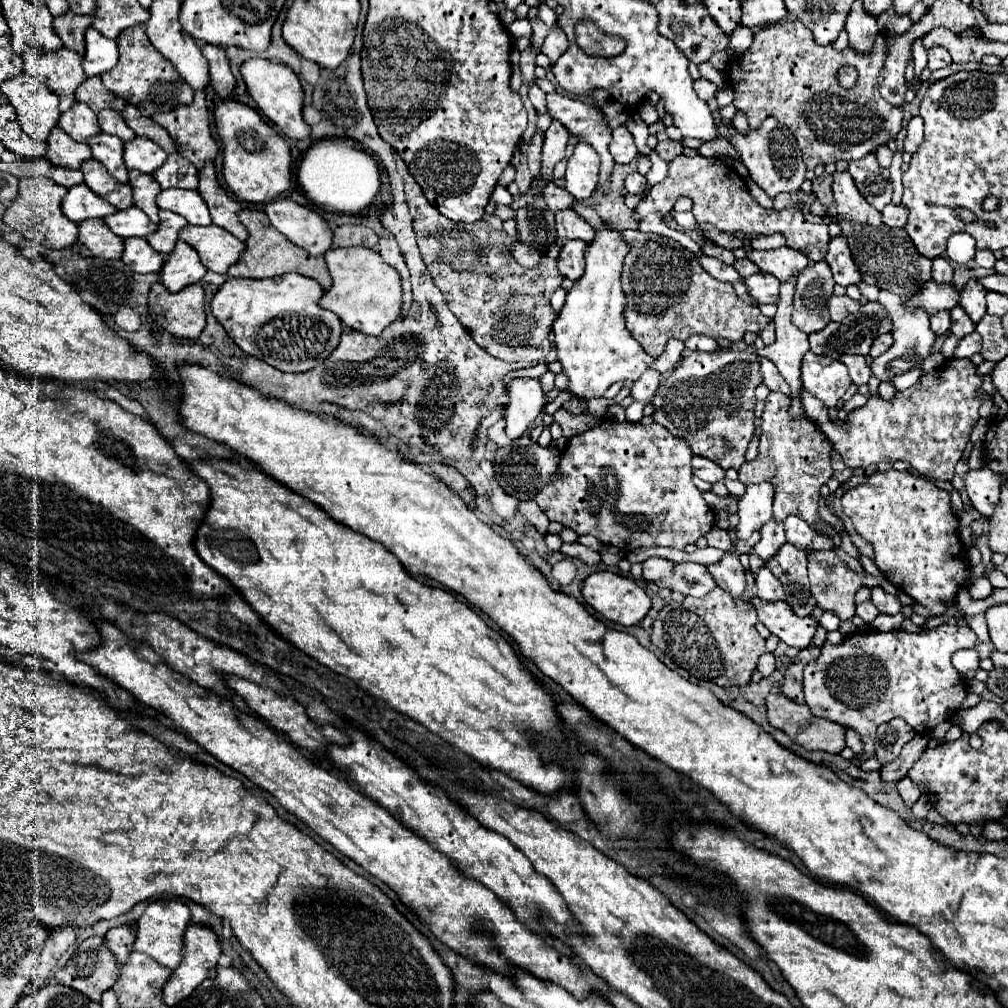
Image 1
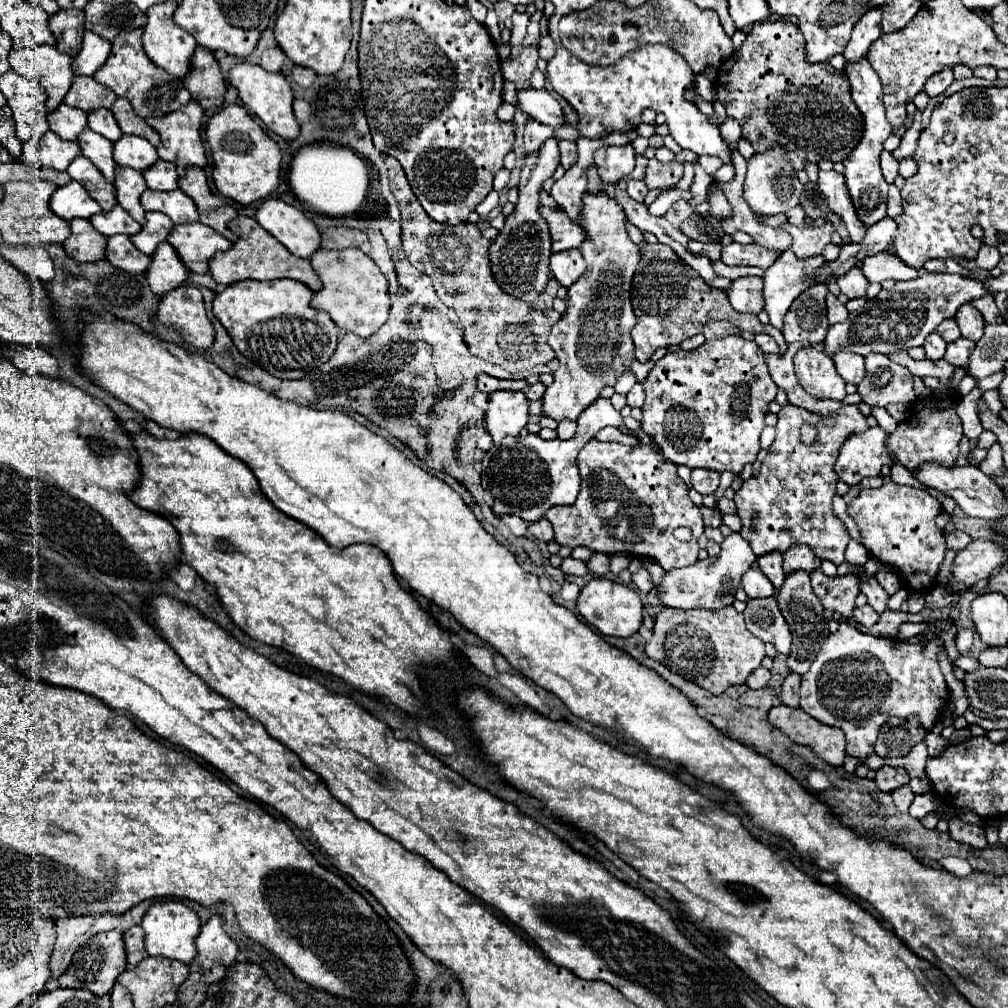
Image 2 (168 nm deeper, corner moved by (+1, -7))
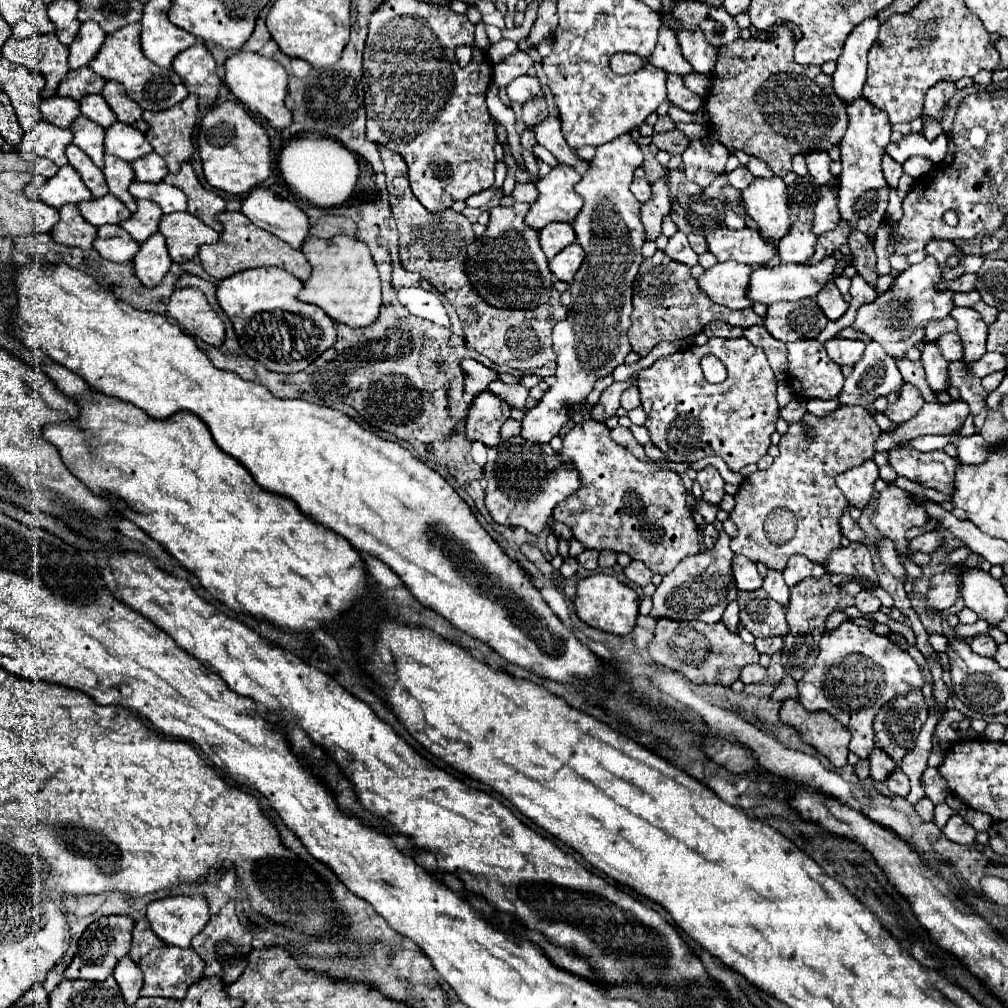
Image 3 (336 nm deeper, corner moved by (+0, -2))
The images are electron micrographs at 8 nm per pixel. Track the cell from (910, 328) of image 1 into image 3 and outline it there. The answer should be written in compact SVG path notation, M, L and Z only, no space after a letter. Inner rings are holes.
M869 341L863 359L855 365L849 379L845 379L843 393L839 393L841 405L869 405L879 397L887 397L893 391L903 389L905 379L901 377L897 363L889 357L883 347Z

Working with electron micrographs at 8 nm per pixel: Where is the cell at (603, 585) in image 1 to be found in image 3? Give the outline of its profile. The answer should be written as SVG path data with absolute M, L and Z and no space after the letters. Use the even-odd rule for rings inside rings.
M595 573L577 583L577 595L573 599L575 611L591 627L597 627L601 631L613 633L613 635L629 635L635 627L635 619L639 615L639 597L635 589L621 583L613 575Z

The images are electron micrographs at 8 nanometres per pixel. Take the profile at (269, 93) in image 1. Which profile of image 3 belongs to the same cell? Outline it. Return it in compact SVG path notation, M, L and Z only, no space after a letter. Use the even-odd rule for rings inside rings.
M239 51L231 55L225 61L225 83L231 89L231 93L243 101L243 105L251 111L255 119L265 121L269 127L283 131L293 123L291 111L285 107L285 97L287 97L287 73L283 65L279 65L273 59L267 59L257 53L247 53Z

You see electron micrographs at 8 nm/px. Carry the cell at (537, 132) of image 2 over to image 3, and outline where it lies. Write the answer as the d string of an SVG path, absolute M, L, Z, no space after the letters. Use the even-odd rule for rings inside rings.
M535 97L535 101L529 101L527 105L523 105L523 123L527 129L533 129L547 117L549 117L549 111L543 97Z

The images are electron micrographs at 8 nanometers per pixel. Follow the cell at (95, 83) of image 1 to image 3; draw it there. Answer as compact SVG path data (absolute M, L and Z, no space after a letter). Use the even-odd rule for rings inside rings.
M83 67L83 69L67 73L67 77L63 79L63 83L57 89L57 95L79 101L85 95L101 93L103 87L105 87L105 79L99 77L97 73L93 73L89 67Z

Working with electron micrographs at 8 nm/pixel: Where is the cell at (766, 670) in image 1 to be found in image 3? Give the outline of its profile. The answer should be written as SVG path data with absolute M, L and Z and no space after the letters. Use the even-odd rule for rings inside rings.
M747 665L747 667L743 667L739 679L741 679L745 685L749 685L749 683L759 683L759 681L763 681L765 675L767 675L767 669L765 669L765 667L761 667L761 665Z

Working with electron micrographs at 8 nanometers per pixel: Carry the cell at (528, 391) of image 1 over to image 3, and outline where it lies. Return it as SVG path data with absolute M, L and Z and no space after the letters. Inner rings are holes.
M491 391L479 393L467 411L467 439L483 441L487 447L495 447L501 443L501 425L511 417L511 405L493 395Z

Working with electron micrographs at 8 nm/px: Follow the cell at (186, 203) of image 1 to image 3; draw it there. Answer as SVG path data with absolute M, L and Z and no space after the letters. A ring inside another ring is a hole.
M131 183L129 193L135 199L149 199L155 201L163 213L175 213L175 211L187 211L187 197L181 189L167 185L167 183Z

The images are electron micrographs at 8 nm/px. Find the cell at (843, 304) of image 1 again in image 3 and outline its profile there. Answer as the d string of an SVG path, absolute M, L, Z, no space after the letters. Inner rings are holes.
M835 283L825 285L825 289L817 295L817 303L823 309L823 313L827 315L827 319L831 319L831 321L837 321L847 311L845 307L841 307L841 293Z

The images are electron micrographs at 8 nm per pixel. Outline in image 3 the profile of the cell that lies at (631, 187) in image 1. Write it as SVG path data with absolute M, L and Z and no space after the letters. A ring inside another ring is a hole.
M633 179L633 183L631 183L631 191L633 191L633 195L637 197L637 201L647 201L647 197L651 195L651 185L649 185L649 181L645 181L645 179Z

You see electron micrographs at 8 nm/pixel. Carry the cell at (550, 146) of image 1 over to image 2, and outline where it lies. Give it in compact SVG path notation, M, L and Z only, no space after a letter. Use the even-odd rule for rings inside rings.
M550 138L548 142L544 142L538 148L538 152L526 154L522 174L520 174L520 200L514 206L514 212L506 216L504 228L498 232L498 236L492 240L488 248L494 280L502 282L498 286L506 294L518 300L524 300L524 302L534 302L550 280L550 268L548 268L548 260L552 254L550 252L550 232L548 232L544 218L538 212L538 192L542 188L542 182L550 178L556 166L560 164L558 156L560 154L558 154L556 138Z

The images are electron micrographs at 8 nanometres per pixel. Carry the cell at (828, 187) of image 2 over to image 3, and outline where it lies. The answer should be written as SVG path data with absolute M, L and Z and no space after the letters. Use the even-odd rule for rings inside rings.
M815 151L815 153L809 153L805 155L807 159L807 167L809 167L809 173L811 177L815 179L817 185L827 185L829 189L833 191L839 191L839 185L837 185L837 177L829 171L829 165L831 165L831 159L827 155L827 151Z

